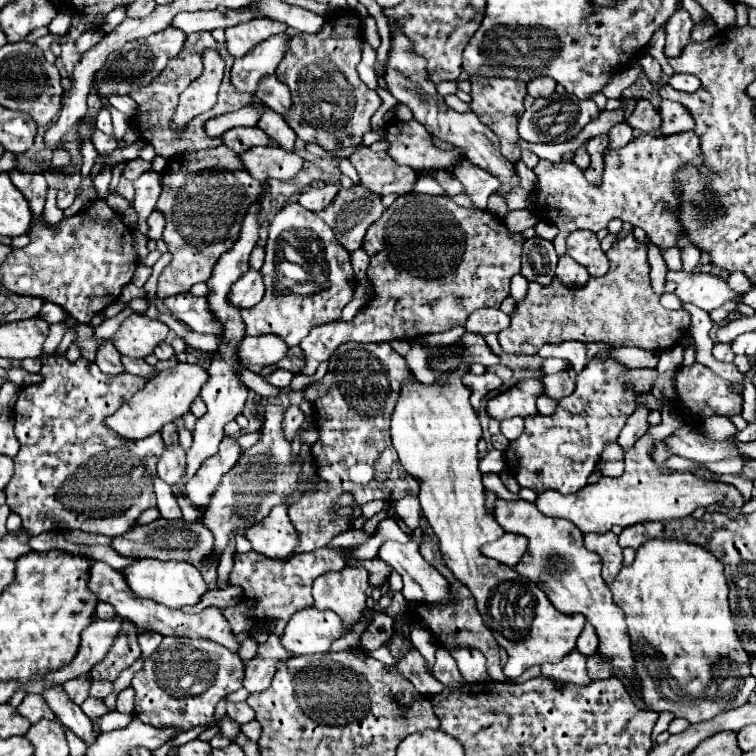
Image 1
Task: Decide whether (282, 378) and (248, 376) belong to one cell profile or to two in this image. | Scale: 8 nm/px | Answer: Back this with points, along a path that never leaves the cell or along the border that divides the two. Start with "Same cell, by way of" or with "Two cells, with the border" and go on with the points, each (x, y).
Two cells, with the border (267, 377), (267, 380), (271, 384), (273, 384), (273, 386), (278, 386), (279, 388), (282, 388)

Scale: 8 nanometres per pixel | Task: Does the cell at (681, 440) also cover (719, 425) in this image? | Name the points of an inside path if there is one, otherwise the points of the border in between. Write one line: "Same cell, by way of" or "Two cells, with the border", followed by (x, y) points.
Two cells, with the border (698, 427), (702, 434), (708, 440), (712, 440), (712, 442), (723, 442), (723, 440), (727, 440), (729, 436), (736, 435)

